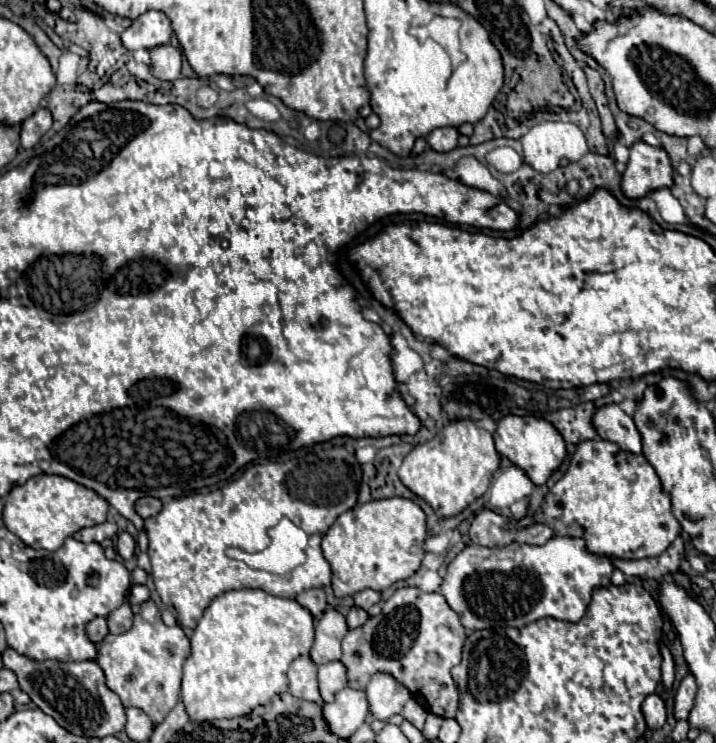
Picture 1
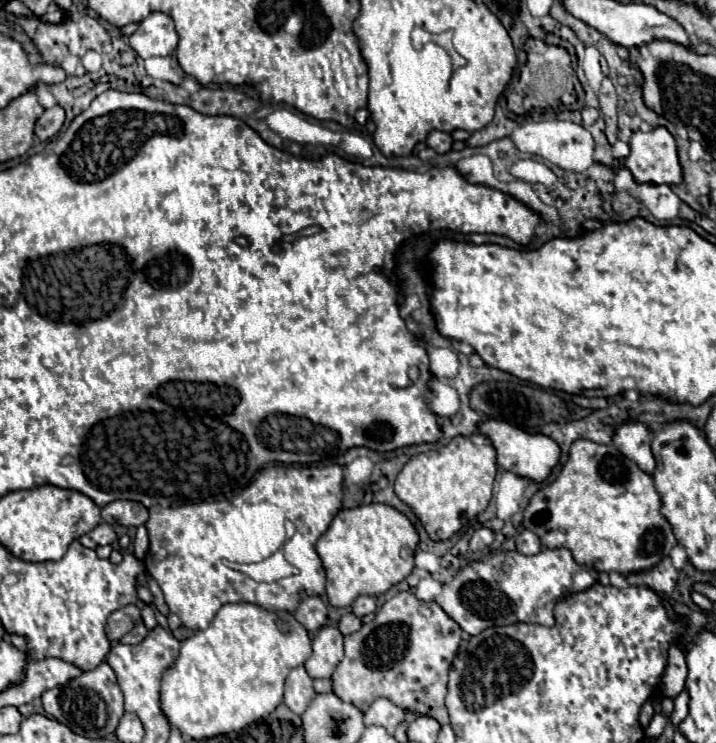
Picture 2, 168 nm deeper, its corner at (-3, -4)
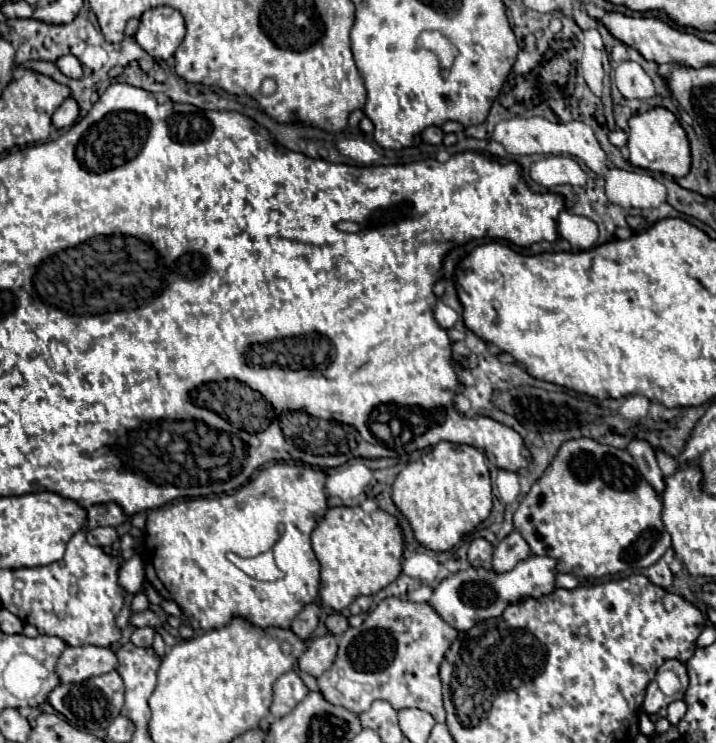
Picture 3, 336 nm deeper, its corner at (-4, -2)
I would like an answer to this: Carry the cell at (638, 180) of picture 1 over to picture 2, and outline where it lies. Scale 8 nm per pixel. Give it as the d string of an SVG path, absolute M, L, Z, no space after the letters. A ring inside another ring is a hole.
M657 127L649 133L635 131L629 141L629 147L631 155L629 159L625 159L625 167L633 173L637 183L681 183L683 177L677 159L675 139L665 127Z

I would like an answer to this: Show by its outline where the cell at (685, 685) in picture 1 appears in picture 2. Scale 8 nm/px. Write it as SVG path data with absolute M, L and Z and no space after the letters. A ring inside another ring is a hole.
M683 689L683 691L675 697L675 709L673 709L673 713L671 713L673 725L677 727L677 725L687 717L687 713L689 713L689 693Z

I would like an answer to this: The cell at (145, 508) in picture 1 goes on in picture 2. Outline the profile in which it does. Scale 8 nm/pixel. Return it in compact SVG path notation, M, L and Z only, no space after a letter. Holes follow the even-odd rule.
M113 501L101 509L101 515L109 525L119 523L125 527L137 527L149 519L149 511L137 501Z

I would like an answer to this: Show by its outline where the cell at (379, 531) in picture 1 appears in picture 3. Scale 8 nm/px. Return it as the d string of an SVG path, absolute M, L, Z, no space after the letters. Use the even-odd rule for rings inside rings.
M330 507L312 531L312 549L320 561L320 601L324 607L334 611L344 611L356 597L374 595L386 585L390 585L400 573L398 565L402 563L404 541L398 529L398 521L382 509L374 513L364 513L360 507Z

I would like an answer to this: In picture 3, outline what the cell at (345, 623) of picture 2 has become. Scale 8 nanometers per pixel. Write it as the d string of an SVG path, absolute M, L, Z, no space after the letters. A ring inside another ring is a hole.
M332 613L328 619L326 619L326 629L332 633L332 635L342 635L346 629L348 629L348 619L340 613Z

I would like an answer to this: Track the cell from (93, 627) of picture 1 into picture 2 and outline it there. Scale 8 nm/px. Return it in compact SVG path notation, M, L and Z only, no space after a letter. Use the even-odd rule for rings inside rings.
M127 605L123 609L113 611L113 615L109 615L107 625L105 625L107 639L111 643L117 643L137 621L141 621L141 615L139 615L139 609L135 605Z

